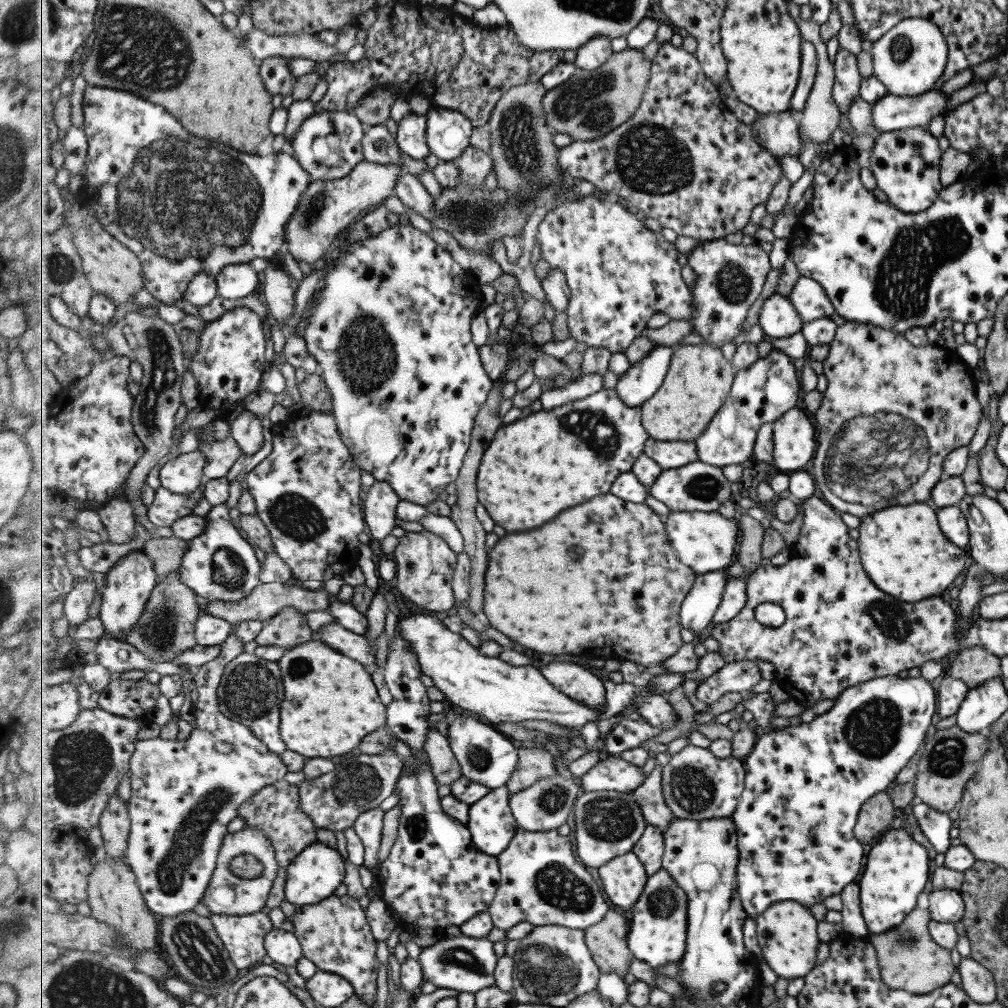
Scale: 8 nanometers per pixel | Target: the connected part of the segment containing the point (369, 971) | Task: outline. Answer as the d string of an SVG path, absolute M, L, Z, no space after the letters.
M346 894L326 898L313 906L297 906L295 916L290 919L293 924L293 932L302 943L304 956L309 957L315 965L331 974L339 974L354 986L356 994L369 1006L375 1005L377 996L377 978L379 978L379 958L377 958L377 942L372 931L366 911L363 911L359 899Z

